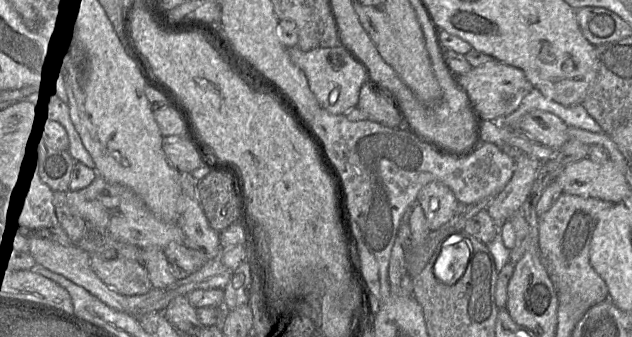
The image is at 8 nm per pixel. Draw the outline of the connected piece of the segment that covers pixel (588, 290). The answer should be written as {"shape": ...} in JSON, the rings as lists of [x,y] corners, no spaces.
{"shape":[[[563,192],[547,212],[538,216],[539,249],[556,291],[558,290],[558,283],[565,282],[571,295],[580,295],[580,299],[587,301],[589,306],[593,306],[609,297],[605,281],[589,262],[589,254],[598,219],[602,212],[607,211],[614,204],[611,201]]]}

